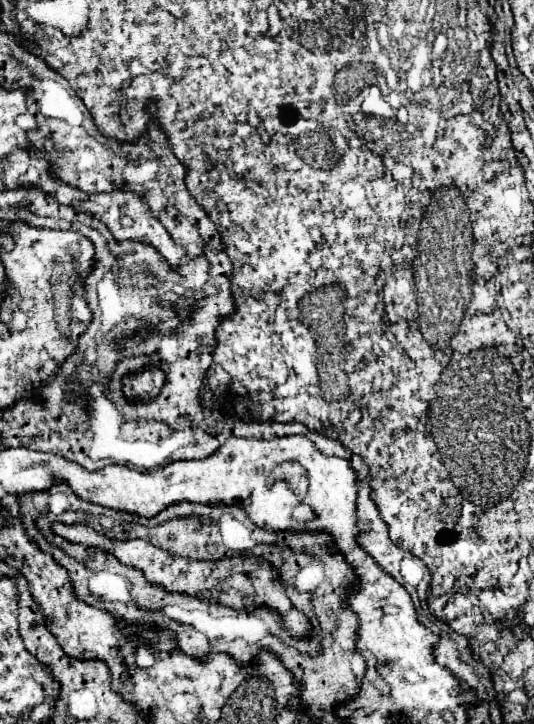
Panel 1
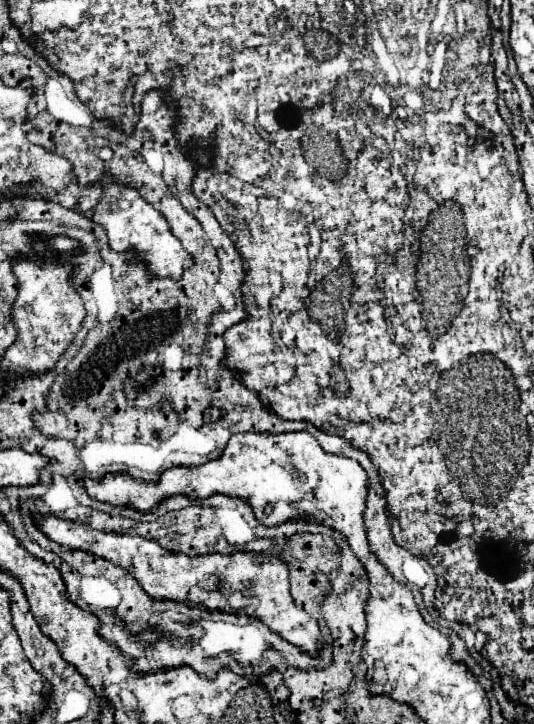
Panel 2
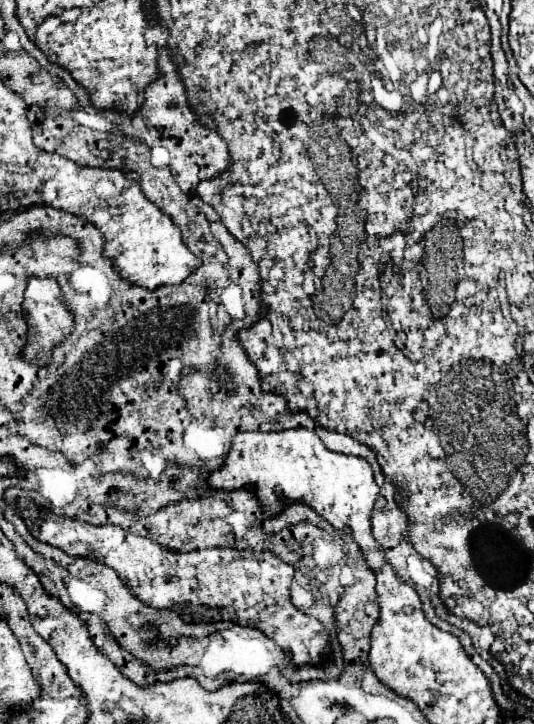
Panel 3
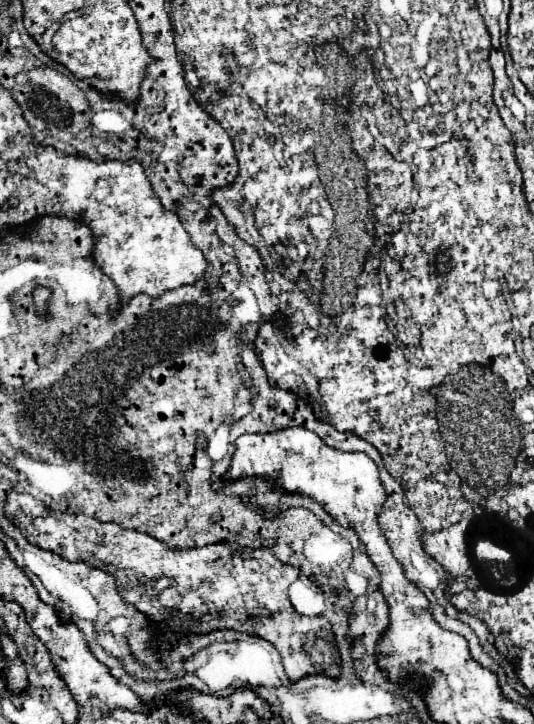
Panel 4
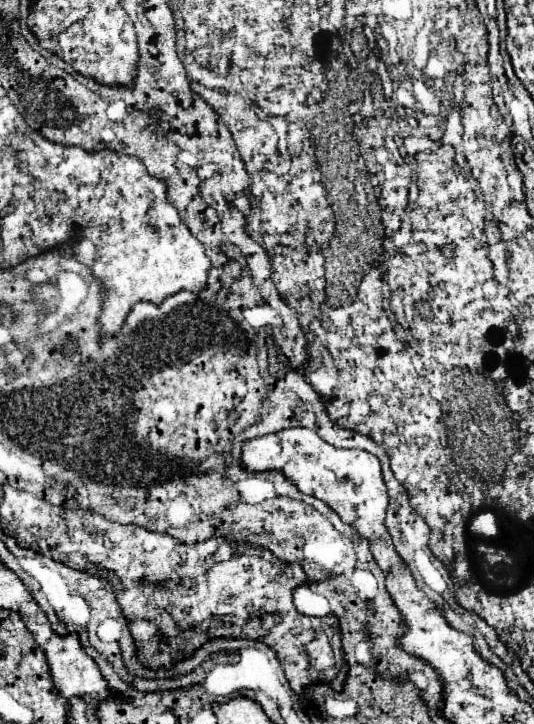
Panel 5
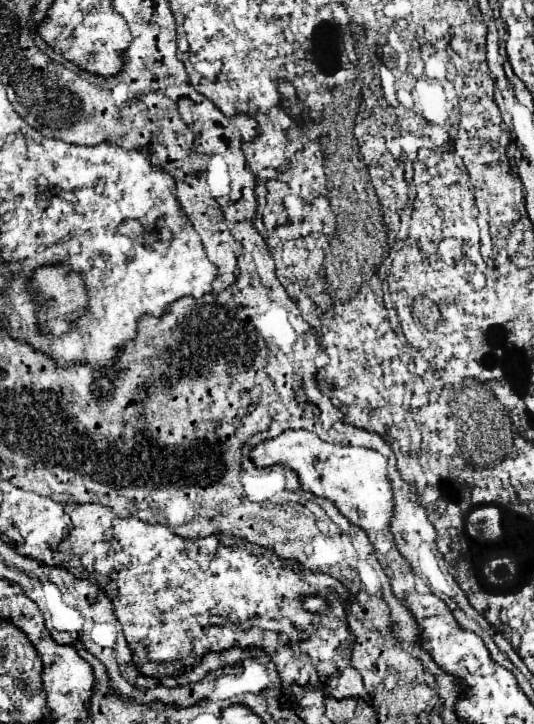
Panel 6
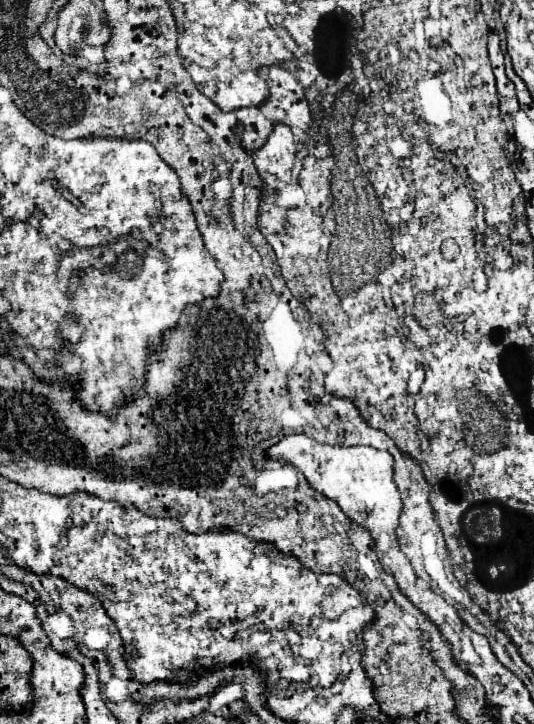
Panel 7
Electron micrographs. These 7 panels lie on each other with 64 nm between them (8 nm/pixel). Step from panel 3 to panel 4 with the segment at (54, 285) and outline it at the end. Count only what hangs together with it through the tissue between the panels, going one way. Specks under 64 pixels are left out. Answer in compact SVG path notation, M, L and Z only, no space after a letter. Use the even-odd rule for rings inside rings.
M36 286L32 290L32 298L34 298L34 306L36 306L36 314L38 316L46 316L46 306L48 306L48 298L50 298L50 290L44 286Z

